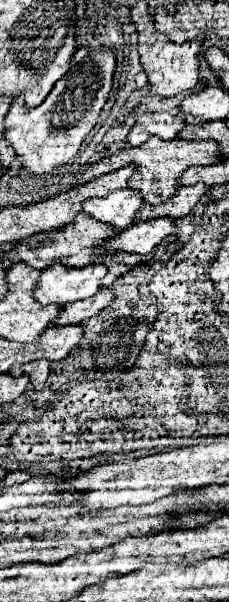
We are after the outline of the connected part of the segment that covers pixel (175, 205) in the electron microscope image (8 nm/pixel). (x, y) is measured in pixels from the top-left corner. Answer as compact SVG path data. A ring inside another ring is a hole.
M203 183L191 185L191 187L179 187L179 191L175 191L175 195L167 203L161 203L157 207L143 203L143 207L139 209L139 215L135 215L135 221L149 221L155 217L181 219L191 213L191 209L201 201L201 197L207 193L207 189L209 187Z

